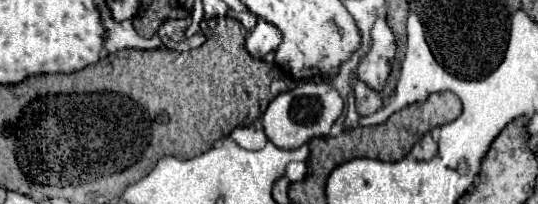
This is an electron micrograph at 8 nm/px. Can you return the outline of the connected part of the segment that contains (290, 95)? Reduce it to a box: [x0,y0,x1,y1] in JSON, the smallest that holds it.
[262,79,344,149]

